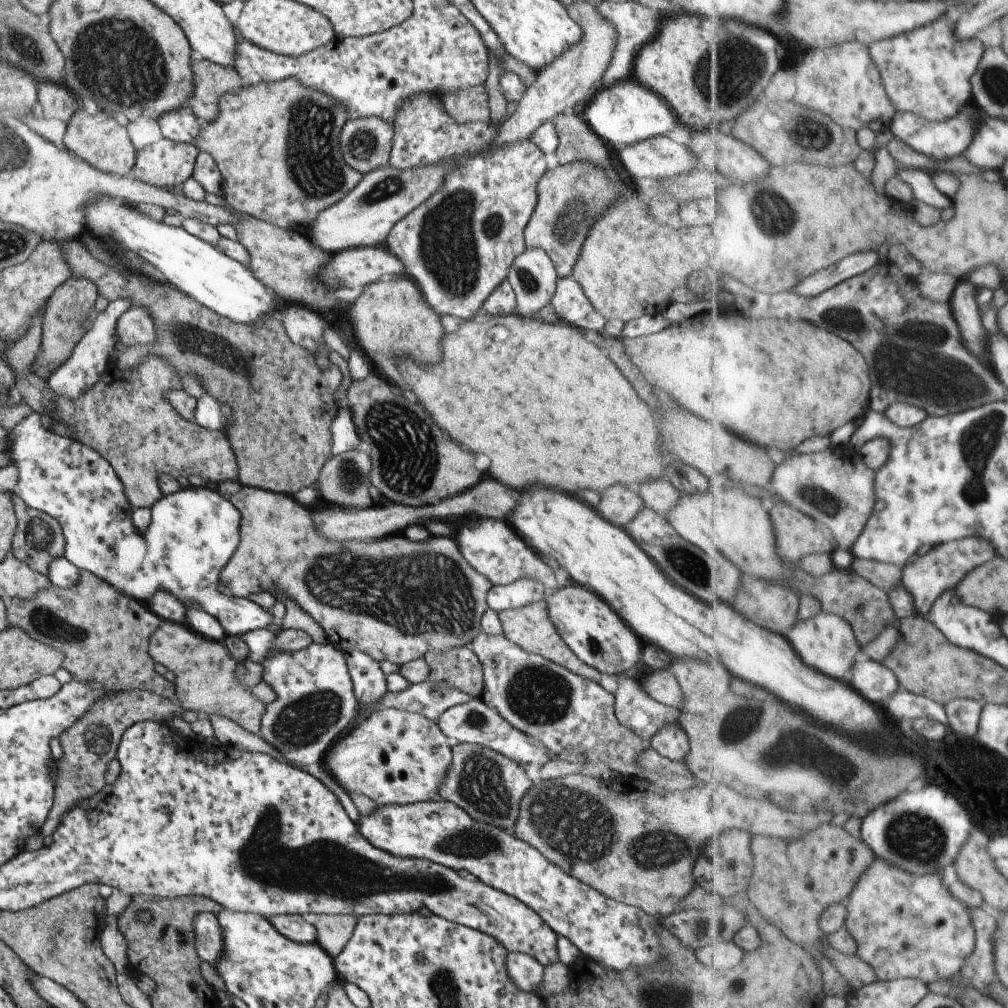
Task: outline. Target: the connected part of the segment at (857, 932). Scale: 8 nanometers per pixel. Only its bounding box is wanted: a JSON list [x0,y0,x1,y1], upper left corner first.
[845,856,976,985]

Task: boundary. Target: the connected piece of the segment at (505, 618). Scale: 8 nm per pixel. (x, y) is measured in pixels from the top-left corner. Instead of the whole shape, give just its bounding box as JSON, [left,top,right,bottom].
[497,600,600,682]

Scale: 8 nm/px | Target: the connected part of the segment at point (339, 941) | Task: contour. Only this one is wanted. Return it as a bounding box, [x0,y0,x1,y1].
[316,915,357,958]

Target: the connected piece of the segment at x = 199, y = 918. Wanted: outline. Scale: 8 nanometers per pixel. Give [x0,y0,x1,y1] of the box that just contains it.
[192,911,222,964]

